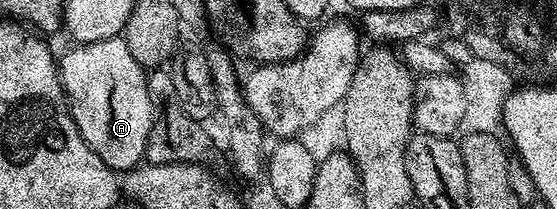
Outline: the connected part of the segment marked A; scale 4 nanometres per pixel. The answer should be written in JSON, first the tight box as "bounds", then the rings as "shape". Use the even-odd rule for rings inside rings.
{"bounds":[57,36,157,172],"shape":[[[121,36],[113,38],[106,38],[105,40],[97,40],[96,42],[85,42],[82,44],[72,45],[72,50],[67,50],[57,62],[57,69],[59,72],[59,79],[63,82],[63,93],[67,99],[67,107],[71,109],[71,115],[73,120],[77,124],[77,128],[81,132],[81,136],[85,140],[85,144],[89,144],[89,148],[93,152],[97,152],[97,156],[101,156],[101,160],[105,160],[105,164],[110,170],[116,172],[126,172],[128,170],[134,170],[136,166],[140,165],[144,161],[147,152],[147,141],[149,140],[149,132],[151,126],[157,117],[157,107],[154,102],[151,101],[149,96],[149,88],[147,87],[147,75],[148,71],[141,64],[137,64],[137,60],[133,60],[133,52],[129,52],[127,42]]]}

